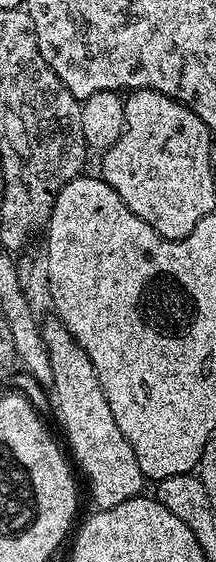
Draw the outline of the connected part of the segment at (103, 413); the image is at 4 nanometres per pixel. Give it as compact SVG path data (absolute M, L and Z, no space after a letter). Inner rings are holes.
M50 318L50 321L42 324L42 336L52 362L52 392L55 392L56 412L58 408L66 440L70 443L69 455L77 467L78 464L82 467L90 483L90 496L95 504L93 507L101 510L120 506L120 502L128 502L128 498L143 491L144 477L140 462L136 462L136 454L128 438L120 434L120 426L116 426L116 418L112 418L112 406L108 406L108 398L104 398L96 370L76 338L57 318Z

